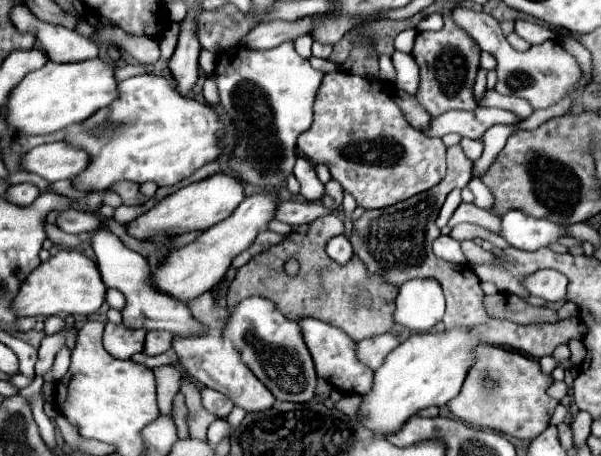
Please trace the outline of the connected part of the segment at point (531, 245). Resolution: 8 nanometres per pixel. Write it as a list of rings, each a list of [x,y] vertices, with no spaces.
[[[509,211],[501,217],[501,227],[503,237],[509,241],[509,245],[521,250],[535,251],[555,243],[563,235],[565,225],[547,219],[527,217],[521,211]]]

